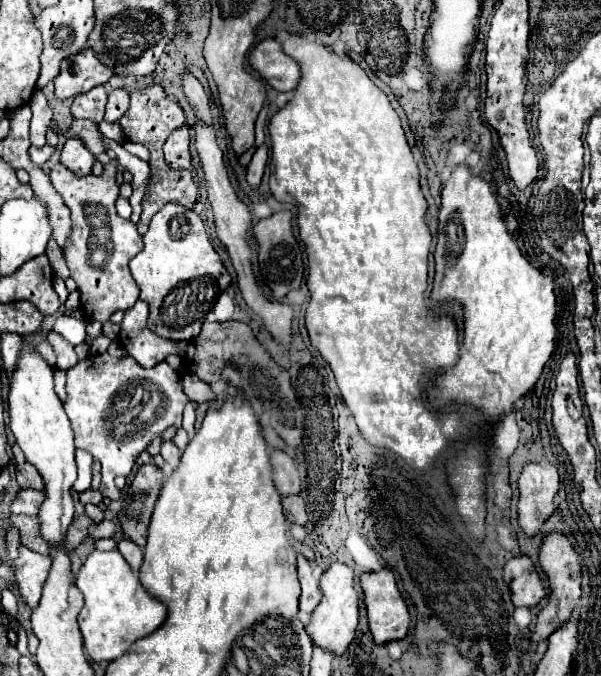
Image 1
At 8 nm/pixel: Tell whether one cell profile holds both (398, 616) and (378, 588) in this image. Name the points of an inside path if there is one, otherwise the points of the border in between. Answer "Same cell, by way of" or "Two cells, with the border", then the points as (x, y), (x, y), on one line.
Same cell, by way of (388, 604)

